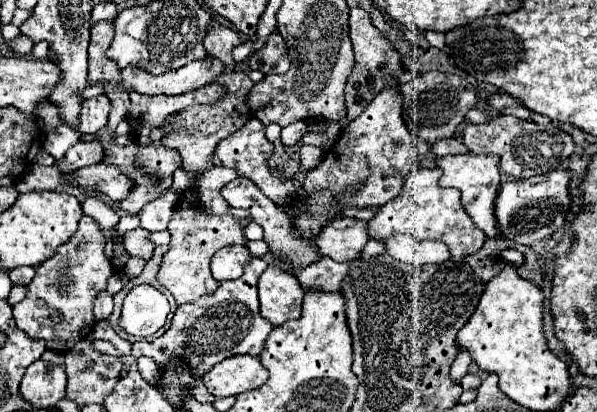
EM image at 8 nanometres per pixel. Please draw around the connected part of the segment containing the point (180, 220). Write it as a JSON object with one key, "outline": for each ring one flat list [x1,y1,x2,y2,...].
{"outline":[[179,196,179,202,175,204,175,214,168,225,168,231,171,232,168,256,164,256,157,272,157,282,163,284,175,296,175,302,179,306,215,292,219,282,213,278,209,262,213,254,225,246,247,244,243,230,249,222,251,222,251,216,245,214,243,210,229,208,227,214,215,216,203,210,195,210,193,204,189,204,183,196]]}

